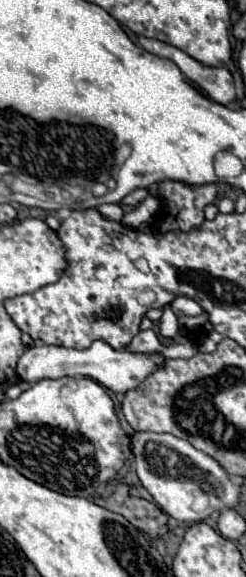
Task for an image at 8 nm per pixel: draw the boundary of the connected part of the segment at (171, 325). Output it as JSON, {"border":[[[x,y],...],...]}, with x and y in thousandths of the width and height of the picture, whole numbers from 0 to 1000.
{"border":[[[667,534],[646,556],[646,575],[675,588],[699,588],[728,572],[724,553],[695,534]]]}

